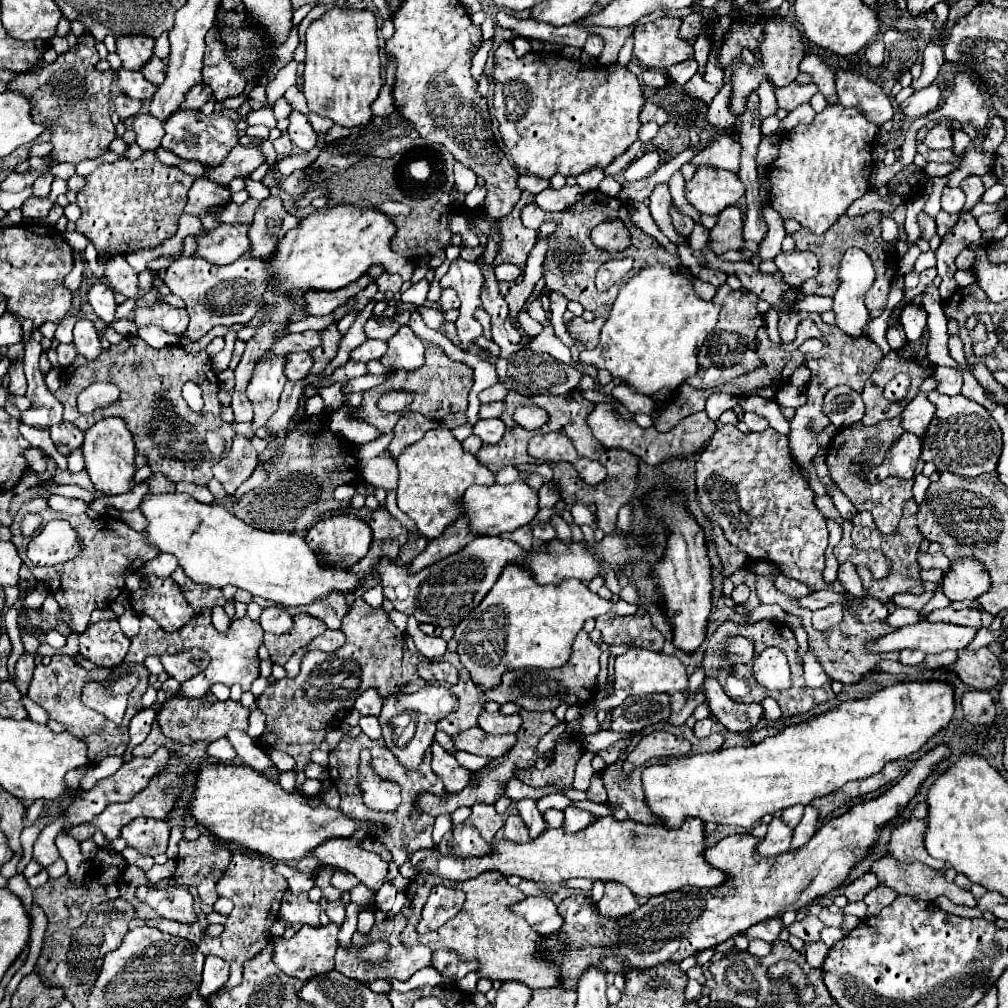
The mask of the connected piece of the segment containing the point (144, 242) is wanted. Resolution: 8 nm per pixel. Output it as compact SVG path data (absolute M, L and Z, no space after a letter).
M150 151L136 161L122 157L114 163L102 163L86 177L86 185L78 193L76 203L82 217L76 221L76 231L94 243L98 255L124 255L158 247L176 233L184 199L194 179L174 165L160 163Z

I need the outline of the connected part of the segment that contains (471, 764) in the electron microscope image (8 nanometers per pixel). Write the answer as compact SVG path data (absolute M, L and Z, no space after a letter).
M456 751L454 757L458 759L458 763L460 763L462 767L466 767L466 769L470 769L470 771L478 771L480 767L484 767L484 765L488 763L486 757L476 757L476 755L464 753L464 751Z

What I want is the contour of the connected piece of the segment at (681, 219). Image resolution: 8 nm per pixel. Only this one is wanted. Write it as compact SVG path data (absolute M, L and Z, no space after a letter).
M670 207L670 217L672 217L672 225L674 225L674 229L676 229L680 235L688 237L688 235L692 233L692 229L694 229L694 219L692 219L692 217L678 213L676 207Z

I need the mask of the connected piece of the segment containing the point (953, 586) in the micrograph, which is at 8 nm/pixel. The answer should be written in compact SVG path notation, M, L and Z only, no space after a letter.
M960 559L944 573L940 585L950 601L974 601L990 589L990 575L976 559Z

